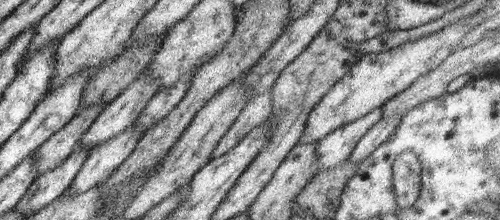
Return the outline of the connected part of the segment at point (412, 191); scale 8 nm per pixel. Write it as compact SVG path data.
M405 150L393 161L393 189L398 198L418 198L421 191L421 162Z

